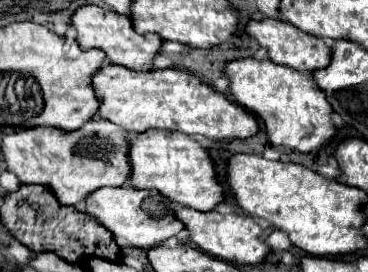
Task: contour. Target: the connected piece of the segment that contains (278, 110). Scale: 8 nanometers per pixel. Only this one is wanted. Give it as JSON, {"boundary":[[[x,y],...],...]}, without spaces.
{"boundary":[[[257,58],[229,60],[225,62],[223,74],[229,80],[229,92],[235,102],[257,116],[257,120],[265,126],[267,140],[273,146],[315,152],[335,136],[335,124],[329,120],[331,104],[325,100],[325,94],[309,74]]]}

